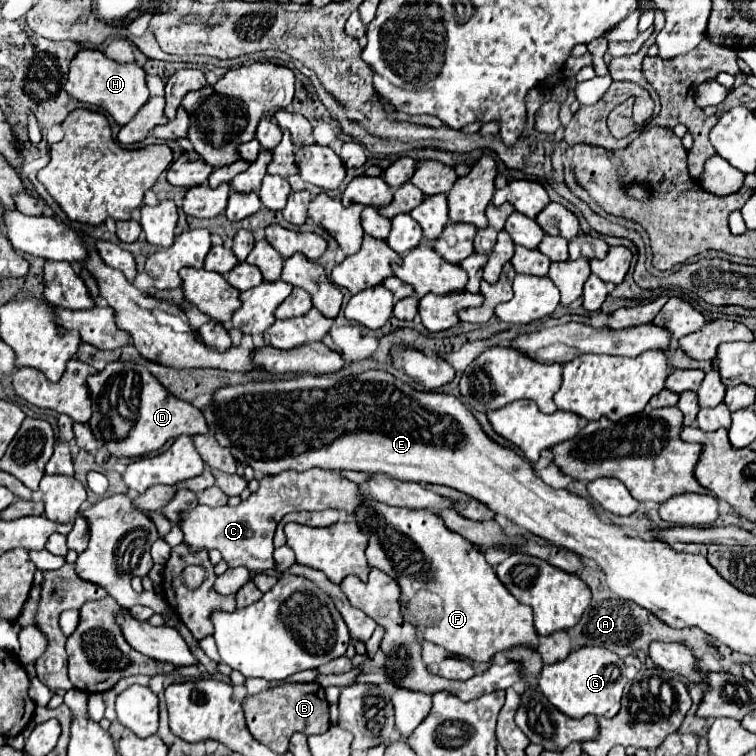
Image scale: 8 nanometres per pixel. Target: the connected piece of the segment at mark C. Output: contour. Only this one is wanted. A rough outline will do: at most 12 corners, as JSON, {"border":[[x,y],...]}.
{"border":[[326,470],[264,476],[238,506],[182,512],[190,552],[274,570],[290,512],[344,510],[358,484]]}

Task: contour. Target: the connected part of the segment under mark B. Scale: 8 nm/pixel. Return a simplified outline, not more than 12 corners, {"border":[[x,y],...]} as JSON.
{"border":[[284,682],[242,702],[270,750],[330,728],[324,688]]}

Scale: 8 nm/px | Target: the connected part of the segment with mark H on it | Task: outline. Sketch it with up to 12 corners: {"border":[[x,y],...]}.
{"border":[[80,50],[64,90],[118,126],[150,98],[146,72]]}

